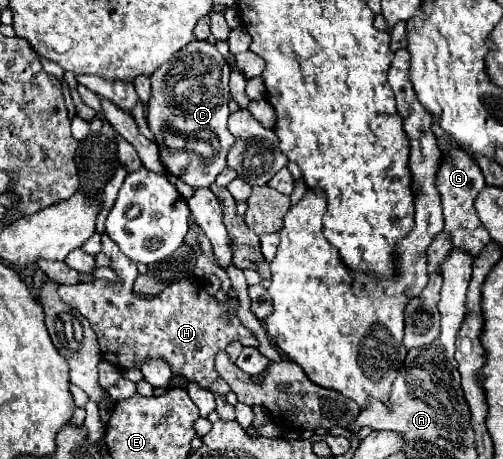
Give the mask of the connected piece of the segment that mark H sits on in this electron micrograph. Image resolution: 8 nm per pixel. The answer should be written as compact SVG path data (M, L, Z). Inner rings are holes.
M102 234L102 252L110 258L110 268L118 274L118 282L94 280L88 284L58 286L58 296L70 308L88 318L98 336L102 358L120 370L142 368L146 360L164 360L174 376L184 376L202 388L210 388L218 378L214 370L214 356L230 342L240 340L244 346L252 344L250 332L236 320L234 302L218 304L200 280L184 278L166 286L158 296L138 296L132 290L136 280L136 264L120 252L120 248ZM232 310L232 324L224 324L220 316Z

